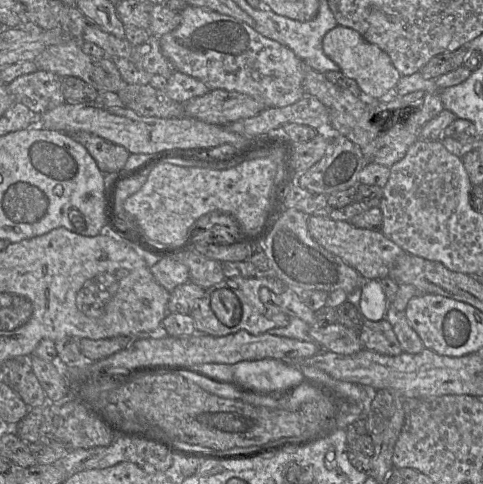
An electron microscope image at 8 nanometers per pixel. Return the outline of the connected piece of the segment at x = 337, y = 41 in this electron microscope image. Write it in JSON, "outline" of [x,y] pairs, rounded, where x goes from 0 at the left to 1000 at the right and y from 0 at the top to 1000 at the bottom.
{"outline":[[[698,52],[669,79],[667,99],[677,118],[700,134],[704,147],[737,167],[745,186],[774,205],[787,205],[818,180],[832,157],[805,116],[774,91],[760,87],[739,64]]]}

